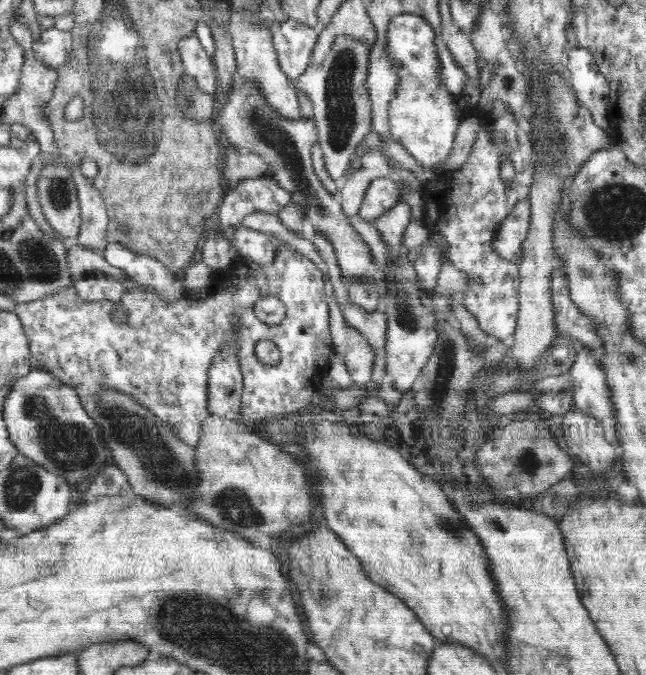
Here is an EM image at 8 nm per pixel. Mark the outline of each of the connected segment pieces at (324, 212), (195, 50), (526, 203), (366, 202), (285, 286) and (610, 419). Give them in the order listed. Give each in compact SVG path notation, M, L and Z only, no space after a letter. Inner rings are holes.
M240 81L233 82L227 99L220 114L217 118L222 132L226 134L231 149L239 152L246 152L257 154L261 156L269 166L268 176L276 179L276 182L292 197L292 203L302 207L302 213L307 220L312 221L314 230L319 230L320 233L327 238L333 245L334 253L338 259L340 270L342 271L342 279L346 279L348 287L350 284L357 281L374 285L376 290L380 292L381 296L385 294L385 272L383 266L374 263L374 258L370 252L370 246L364 242L364 239L358 234L357 230L351 225L350 217L344 214L339 198L326 190L326 185L321 183L318 175L315 173L313 162L311 159L311 148L317 143L318 131L316 130L316 123L314 117L292 120L280 116L280 113L274 111L268 101L262 97L260 93L260 85L256 81Z
M196 34L186 36L178 42L180 57L184 63L185 74L196 79L198 88L212 96L218 91L217 72L214 63L200 45Z
M527 196L515 204L510 214L497 227L492 238L493 249L504 260L514 264L520 262L521 246L529 231L530 215L531 204Z
M374 180L366 189L359 215L372 223L392 208L392 205L398 201L398 196L398 190L390 187L389 181Z
M282 241L280 253L271 264L262 266L246 257L239 256L235 265L236 268L234 271L217 274L209 288L202 292L199 290L186 292L185 296L178 298L178 300L174 300L174 302L162 300L161 298L156 297L156 293L147 290L146 288L132 289L131 291L126 292L126 294L120 299L121 306L123 306L127 312L128 320L126 323L119 323L112 318L110 312L114 310L114 301L106 299L98 300L96 302L84 302L78 295L78 292L76 292L74 286L59 289L55 294L38 300L32 300L32 302L17 303L15 313L18 314L18 317L22 322L22 327L24 327L25 335L28 337L29 349L35 365L52 373L60 380L60 382L64 382L74 387L83 407L87 410L87 413L92 419L97 419L99 417L98 392L102 392L102 390L118 390L123 394L132 396L132 398L136 399L142 407L151 410L158 418L160 418L160 420L166 421L171 426L173 433L176 435L176 439L180 439L182 442L188 444L188 446L196 447L198 446L198 442L200 442L202 420L209 415L206 399L206 373L208 372L208 368L210 368L210 364L212 364L212 360L214 360L214 356L224 348L226 342L233 342L233 344L235 344L235 347L237 348L237 361L243 376L241 414L244 418L247 417L254 421L275 417L280 418L282 416L292 417L297 414L302 415L305 408L311 407L310 403L313 402L313 395L321 390L320 383L322 382L322 378L328 375L329 359L336 354L331 339L331 329L329 326L329 300L327 300L325 292L323 274L314 262L311 262L306 256L299 254L297 250L292 250L292 248ZM268 296L277 297L285 304L286 318L278 326L267 326L260 322L254 314L253 306L255 302ZM232 318L239 318L239 324L236 327L230 323ZM259 340L272 340L272 342L276 344L281 354L278 364L274 366L264 365L262 362L258 361L254 354L254 347Z
M577 347L574 364L569 373L574 392L573 404L576 410L589 414L605 427L607 439L616 443L614 403L606 373L589 353L590 348Z

